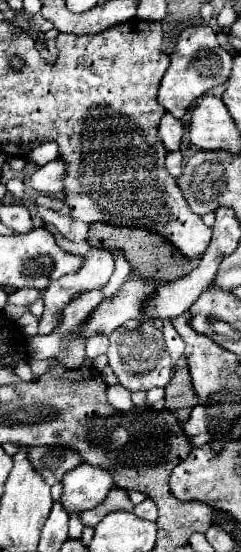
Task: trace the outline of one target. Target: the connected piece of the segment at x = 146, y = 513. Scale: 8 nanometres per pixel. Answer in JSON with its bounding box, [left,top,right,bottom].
[134,499,158,521]

